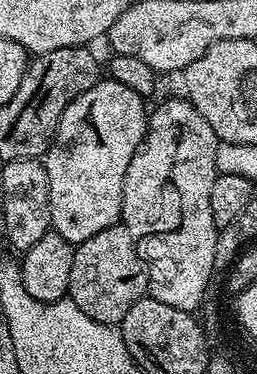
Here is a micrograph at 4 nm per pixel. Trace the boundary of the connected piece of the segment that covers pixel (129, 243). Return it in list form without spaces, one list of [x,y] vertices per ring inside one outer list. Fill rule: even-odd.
[[[118,224],[103,232],[95,232],[91,240],[74,249],[71,260],[71,280],[67,297],[91,320],[117,326],[127,316],[127,308],[147,294],[145,263],[137,255],[135,235],[128,226]]]

